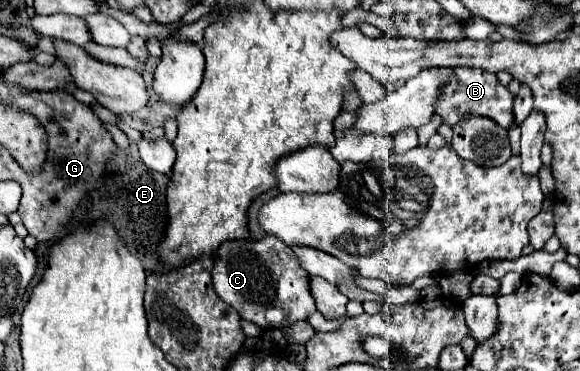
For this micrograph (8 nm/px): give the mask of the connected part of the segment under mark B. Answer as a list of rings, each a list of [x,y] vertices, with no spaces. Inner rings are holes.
[[[455,67],[455,79],[443,87],[441,97],[435,103],[435,113],[441,115],[449,125],[455,125],[467,113],[481,113],[503,129],[509,129],[513,127],[513,99],[513,93],[505,85],[501,85],[493,73],[473,67]]]

